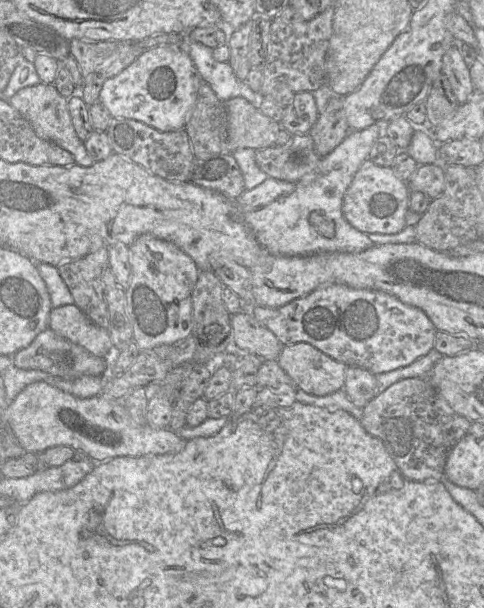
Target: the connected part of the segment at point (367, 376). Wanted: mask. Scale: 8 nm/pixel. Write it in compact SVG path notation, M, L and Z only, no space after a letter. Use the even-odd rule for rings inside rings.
M347 366L344 391L358 407L365 405L377 395L376 375L358 366Z

